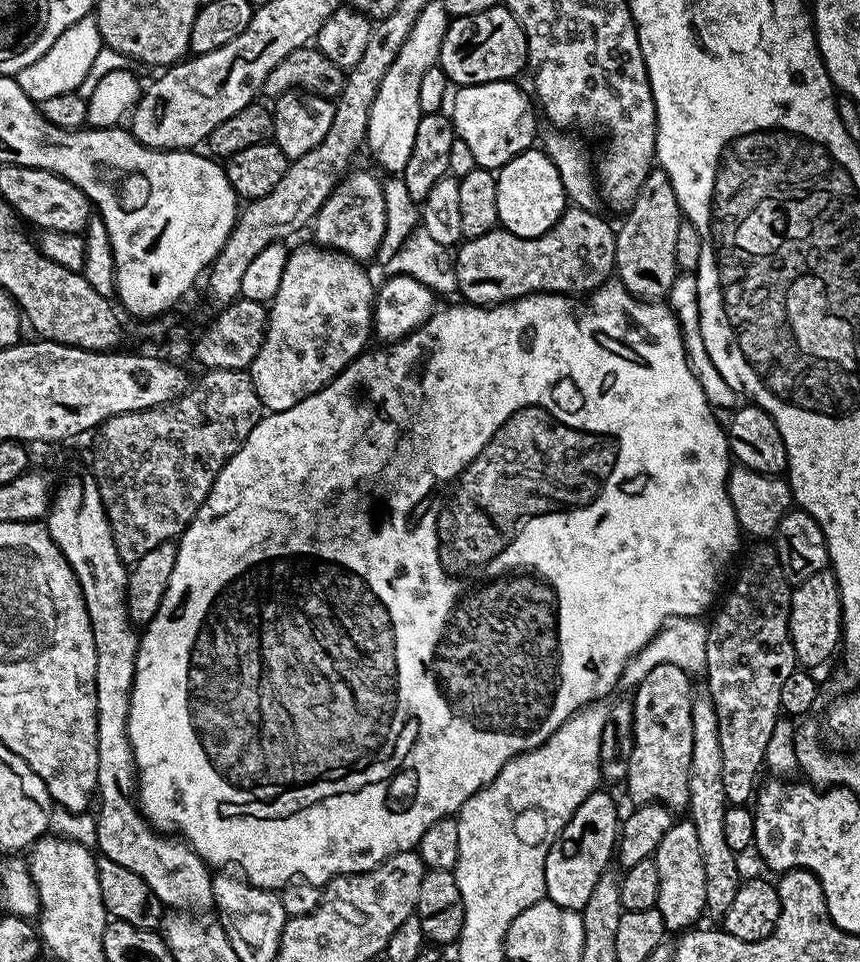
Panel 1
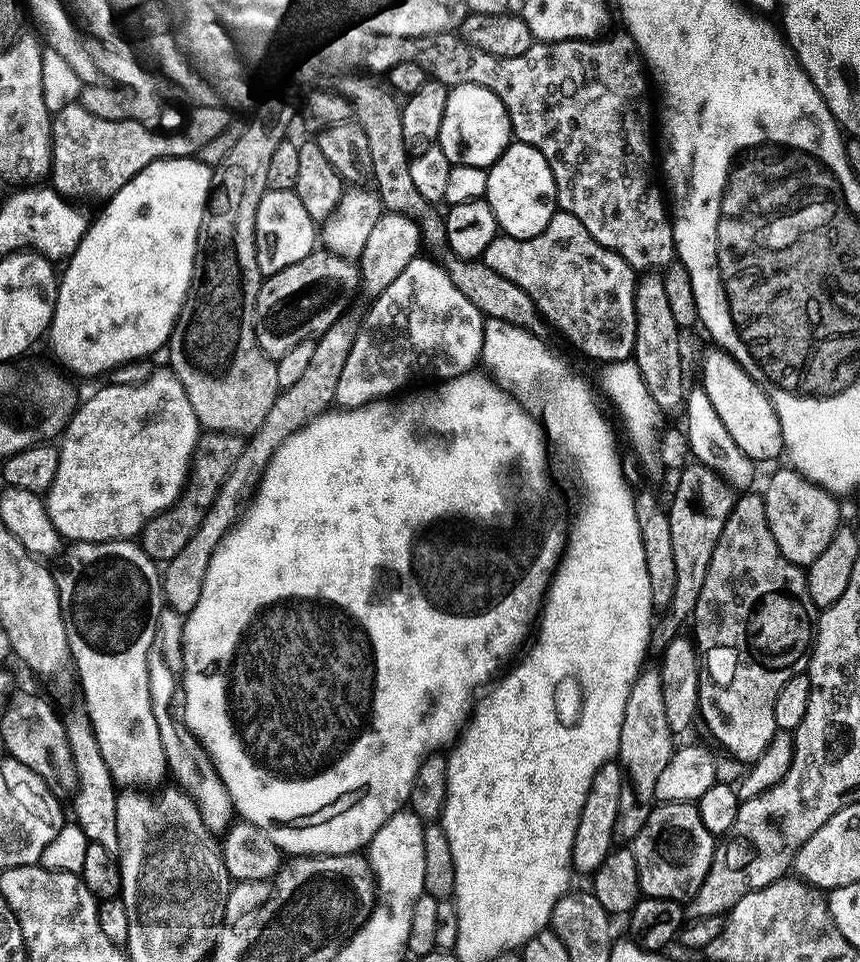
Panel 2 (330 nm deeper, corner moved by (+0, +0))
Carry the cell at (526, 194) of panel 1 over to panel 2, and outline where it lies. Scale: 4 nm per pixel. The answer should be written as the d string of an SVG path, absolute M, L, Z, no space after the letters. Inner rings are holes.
M509 143L508 149L487 169L486 199L494 210L497 229L505 236L519 240L534 238L546 230L550 218L558 210L554 174L538 150L529 144Z

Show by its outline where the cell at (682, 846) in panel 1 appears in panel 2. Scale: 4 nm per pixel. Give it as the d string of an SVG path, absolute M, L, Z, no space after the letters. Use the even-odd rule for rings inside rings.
M660 802L653 807L650 818L646 818L646 826L642 826L640 833L630 842L634 862L638 866L638 882L640 891L644 896L654 898L666 898L667 900L679 900L687 902L694 894L698 894L698 886L706 878L706 874L712 865L712 855L716 852L717 841L712 832L702 826L699 807L695 803L669 804Z

